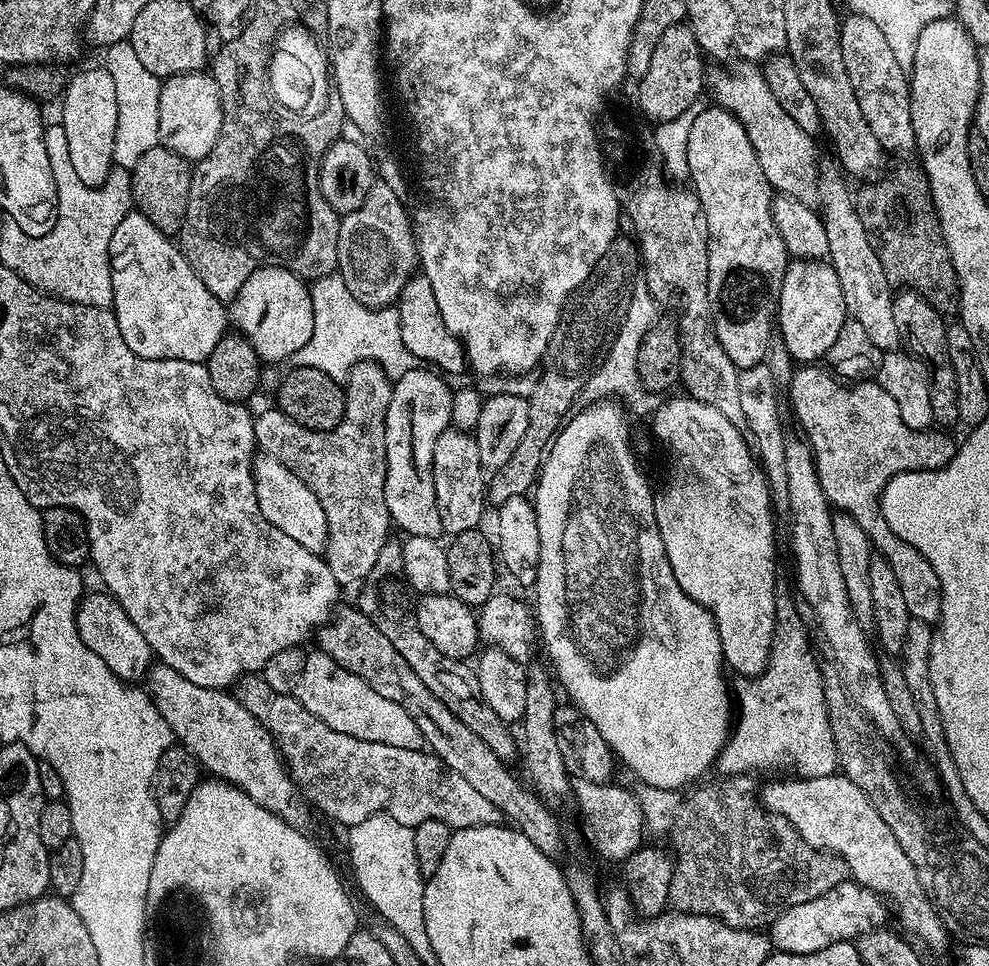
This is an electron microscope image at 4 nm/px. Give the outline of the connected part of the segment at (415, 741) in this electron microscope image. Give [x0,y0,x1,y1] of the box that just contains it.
[294,652,421,747]

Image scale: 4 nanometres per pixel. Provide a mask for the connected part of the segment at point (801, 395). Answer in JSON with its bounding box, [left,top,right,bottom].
[787,367,957,625]

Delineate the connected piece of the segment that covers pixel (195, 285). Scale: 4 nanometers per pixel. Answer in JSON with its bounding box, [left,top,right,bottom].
[110,210,229,364]

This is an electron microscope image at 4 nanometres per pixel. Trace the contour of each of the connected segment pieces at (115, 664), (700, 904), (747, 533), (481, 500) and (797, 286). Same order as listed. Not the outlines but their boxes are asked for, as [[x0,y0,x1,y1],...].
[[76,590,154,682],[668,774,850,930],[650,394,778,678],[434,426,486,537],[776,260,846,361]]

